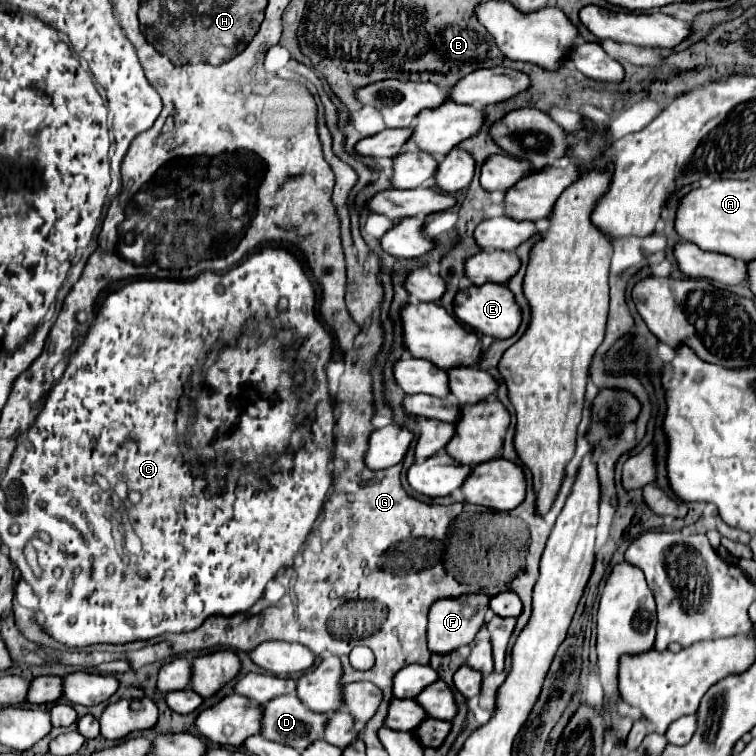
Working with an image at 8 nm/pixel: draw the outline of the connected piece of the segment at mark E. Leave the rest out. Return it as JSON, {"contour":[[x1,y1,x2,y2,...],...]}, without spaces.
{"contour":[[485,283,481,287,471,285,467,289,461,289,455,297,453,307,455,307,455,315,459,321,463,321,471,329,481,331,483,335,493,337,493,339,511,337,521,323,521,311,513,299,513,293,509,291,509,287,499,285,499,283]]}

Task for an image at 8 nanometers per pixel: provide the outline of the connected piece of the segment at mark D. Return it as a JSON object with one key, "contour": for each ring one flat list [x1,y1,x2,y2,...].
{"contour":[[281,695,263,707,261,735,265,735,269,741,303,751,321,737,325,721,325,713,307,709,297,695]]}

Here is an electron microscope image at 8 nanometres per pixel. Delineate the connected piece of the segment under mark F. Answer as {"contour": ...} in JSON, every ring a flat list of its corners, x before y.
{"contour":[[467,593,461,597,437,599,429,609,429,625,427,625,427,641,429,649,435,653,449,653,461,645,469,645,479,627,485,623,485,613,489,611,489,595,483,593]]}

